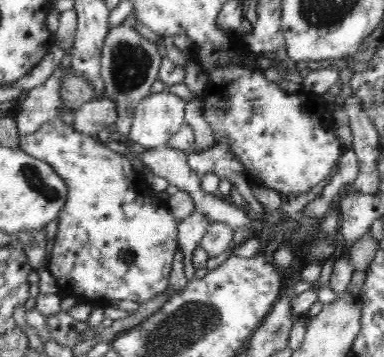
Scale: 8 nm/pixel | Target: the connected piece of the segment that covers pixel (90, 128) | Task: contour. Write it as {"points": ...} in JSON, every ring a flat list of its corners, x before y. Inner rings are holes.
{"points":[[103,93,103,97,91,99,83,103,75,111,75,120,71,127,79,133,84,133,93,138,102,129,106,129,110,124,117,121,115,103]]}

